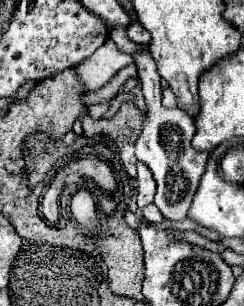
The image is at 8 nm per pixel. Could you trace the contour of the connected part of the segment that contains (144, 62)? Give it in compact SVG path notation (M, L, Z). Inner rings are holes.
M134 55L138 77L142 81L142 93L146 97L148 107L148 121L144 125L142 135L136 139L136 157L142 161L154 175L154 181L158 185L154 205L162 211L162 215L170 221L182 221L186 219L186 213L190 209L192 197L198 189L198 183L204 175L206 161L210 153L194 151L190 141L194 137L194 119L188 117L182 109L166 109L160 103L162 87L160 87L160 75L156 69L156 63L150 55Z

